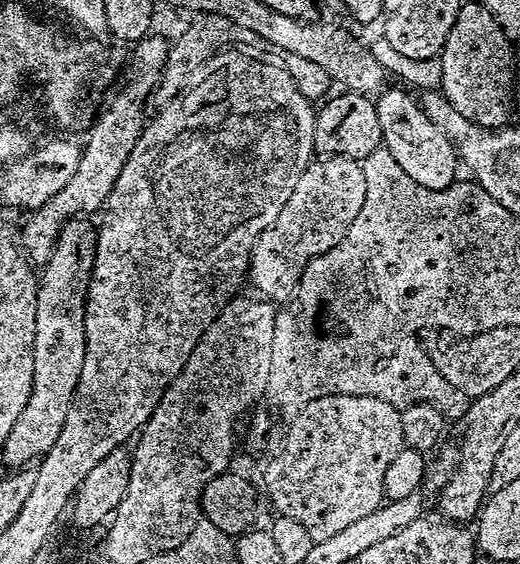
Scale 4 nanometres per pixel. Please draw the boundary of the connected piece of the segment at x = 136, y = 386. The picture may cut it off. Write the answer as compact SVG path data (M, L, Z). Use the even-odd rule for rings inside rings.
M220 51L210 57L205 66L203 78L194 85L188 84L175 100L165 108L158 110L155 118L146 122L145 128L135 140L133 151L121 167L121 175L117 183L113 183L113 191L105 198L107 205L103 209L103 222L98 222L95 239L95 266L91 272L91 281L87 284L87 300L83 311L85 325L85 353L81 363L81 371L77 379L75 394L71 396L71 405L62 414L63 423L58 426L60 435L53 447L38 458L35 475L30 484L35 486L35 493L51 493L51 497L66 497L69 501L81 487L85 475L105 459L115 449L126 446L143 428L143 424L153 415L161 395L177 379L177 375L185 367L189 355L193 355L193 347L201 339L201 335L216 321L220 311L226 308L228 301L236 296L239 280L246 278L251 264L251 252L257 239L281 215L281 207L293 195L295 181L301 172L299 157L303 157L312 148L311 136L315 126L316 106L308 101L301 91L297 91L297 83L293 83L293 75L285 71L282 64L271 61L258 61L250 57L250 52Z

